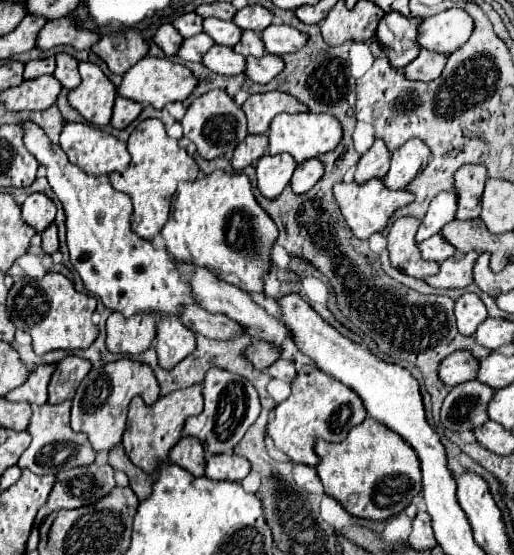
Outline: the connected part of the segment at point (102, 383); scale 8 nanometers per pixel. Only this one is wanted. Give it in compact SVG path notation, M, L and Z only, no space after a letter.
M119 359L99 369L91 369L77 387L77 393L73 397L71 429L87 433L97 453L107 453L113 445L121 441L121 435L125 431L127 405L135 395L141 395L145 403L155 403L159 399L159 383L147 363Z

